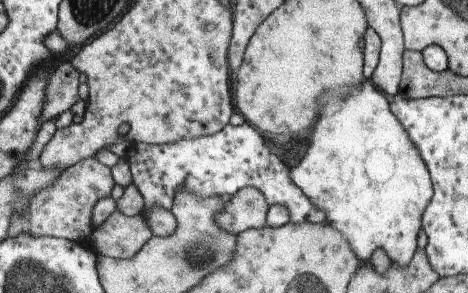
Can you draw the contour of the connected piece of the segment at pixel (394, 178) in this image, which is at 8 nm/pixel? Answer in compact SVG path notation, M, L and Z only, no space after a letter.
M365 80L352 94L345 97L338 97L338 105L340 110L335 114L318 118L314 128L310 131L310 136L308 136L301 146L302 158L291 166L290 180L292 180L292 184L300 188L301 192L304 192L305 196L308 196L308 200L312 200L312 204L316 204L316 208L320 208L320 210L328 216L330 226L338 230L338 232L352 244L356 256L358 256L359 260L362 260L362 263L370 263L372 254L378 250L378 248L382 248L382 250L388 254L391 262L402 265L410 264L410 260L412 256L414 256L416 248L418 248L417 240L418 234L420 234L424 210L426 210L426 206L428 206L428 202L432 200L433 196L433 185L426 164L424 164L418 148L412 144L412 140L409 140L408 134L405 132L402 124L400 124L396 116L390 112L390 99L384 93L380 92L371 81Z

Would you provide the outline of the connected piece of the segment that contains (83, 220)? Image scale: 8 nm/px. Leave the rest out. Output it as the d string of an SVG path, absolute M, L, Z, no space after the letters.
M95 157L66 168L50 186L32 196L28 209L29 233L36 238L40 236L64 238L80 244L90 240L94 230L92 228L94 204L100 198L111 196L114 184L111 169Z

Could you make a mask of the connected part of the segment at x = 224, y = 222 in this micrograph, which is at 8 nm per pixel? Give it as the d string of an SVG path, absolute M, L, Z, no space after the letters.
M245 187L230 197L224 212L216 216L222 230L238 235L252 228L267 226L268 200L258 188Z

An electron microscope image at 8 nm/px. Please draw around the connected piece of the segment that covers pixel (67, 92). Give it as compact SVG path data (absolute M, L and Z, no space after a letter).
M64 60L59 64L54 73L50 75L48 86L46 86L46 96L44 96L44 106L40 114L40 124L46 120L55 120L60 114L67 112L78 102L78 89L80 72Z

